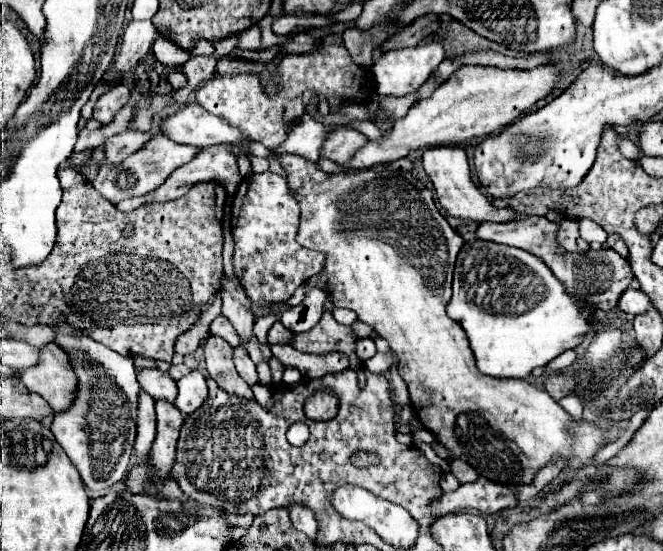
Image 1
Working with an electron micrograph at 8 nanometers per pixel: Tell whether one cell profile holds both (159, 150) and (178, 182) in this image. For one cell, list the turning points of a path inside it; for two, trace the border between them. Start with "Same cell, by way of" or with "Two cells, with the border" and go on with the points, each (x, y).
Two cells, with the border (141, 197), (165, 183), (169, 175), (173, 174), (173, 171), (176, 171), (181, 165), (189, 163), (193, 157), (197, 156), (201, 148)

